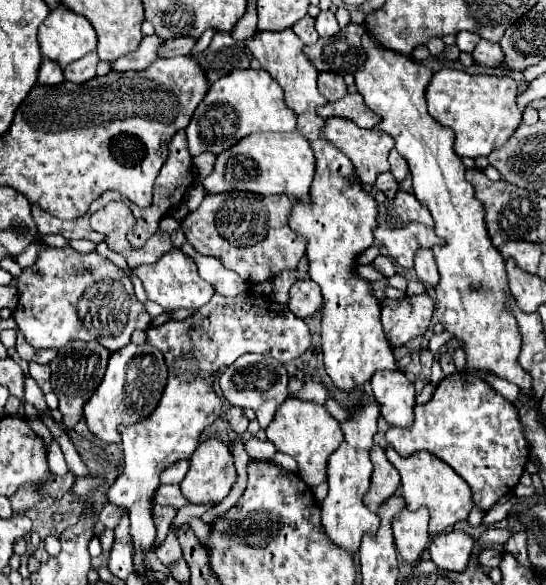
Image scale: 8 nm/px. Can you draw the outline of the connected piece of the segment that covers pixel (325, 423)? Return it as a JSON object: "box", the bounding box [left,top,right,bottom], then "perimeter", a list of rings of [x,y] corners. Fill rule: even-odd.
{"box":[265,378,343,488],"perimeter":[[[290,378],[287,400],[277,408],[275,420],[271,426],[267,426],[265,434],[279,452],[285,452],[295,458],[295,462],[299,464],[299,476],[303,478],[303,482],[309,488],[315,488],[317,484],[325,482],[327,458],[343,442],[343,432],[339,428],[339,422],[323,406],[295,398],[294,395],[302,388],[303,384],[303,380]]]}

